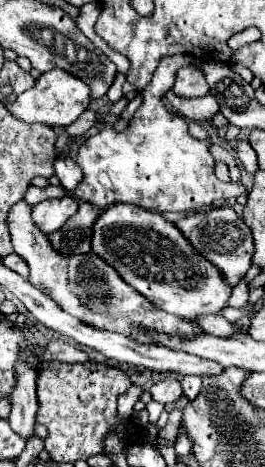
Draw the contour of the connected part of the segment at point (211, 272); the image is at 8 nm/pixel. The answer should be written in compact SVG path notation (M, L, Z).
M124 203L106 207L94 225L92 251L108 261L128 285L166 313L196 321L202 315L218 315L228 307L232 287L222 273L160 213Z

